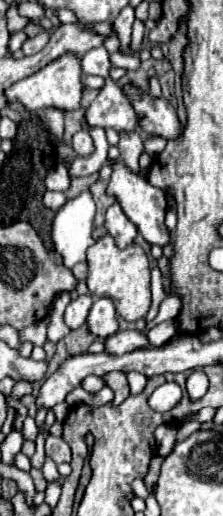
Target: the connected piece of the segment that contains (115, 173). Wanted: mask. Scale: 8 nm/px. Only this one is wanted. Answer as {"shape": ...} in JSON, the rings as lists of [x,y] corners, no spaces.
{"shape":[[[110,161],[110,163],[112,163],[112,177],[110,177],[106,193],[112,195],[120,203],[122,211],[126,213],[126,217],[136,225],[136,229],[142,233],[142,237],[150,245],[164,247],[164,245],[172,243],[172,237],[168,235],[166,225],[164,225],[164,215],[166,215],[164,193],[160,189],[152,187],[144,177],[136,175],[134,171],[130,171],[122,161]]]}

